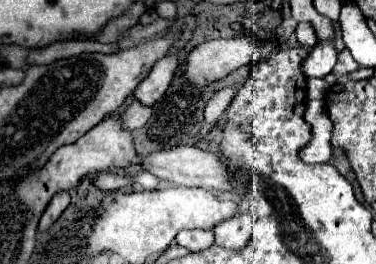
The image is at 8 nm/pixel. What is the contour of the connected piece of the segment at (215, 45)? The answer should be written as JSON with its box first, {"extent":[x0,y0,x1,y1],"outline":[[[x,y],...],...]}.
{"extent":[182,37,276,87],"outline":[[[230,37],[230,39],[206,41],[206,43],[194,47],[194,51],[186,57],[186,67],[182,71],[182,79],[186,79],[188,83],[194,83],[194,87],[206,87],[206,83],[214,83],[214,81],[226,77],[228,73],[236,71],[242,65],[248,65],[248,63],[254,63],[256,59],[268,57],[274,49],[276,49],[274,43],[256,47],[250,37]]]}

